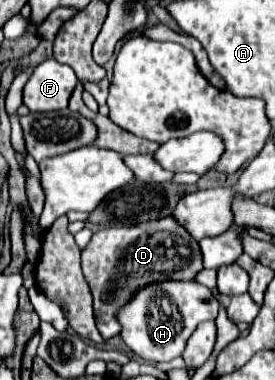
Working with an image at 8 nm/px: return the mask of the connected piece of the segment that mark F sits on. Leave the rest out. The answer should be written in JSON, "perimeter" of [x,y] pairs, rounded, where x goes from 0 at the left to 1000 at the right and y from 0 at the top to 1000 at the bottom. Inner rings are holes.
{"perimeter":[[[196,153],[160,158],[87,226],[87,279],[109,295],[225,289],[247,279],[276,216],[276,195],[247,168],[218,168]]]}

